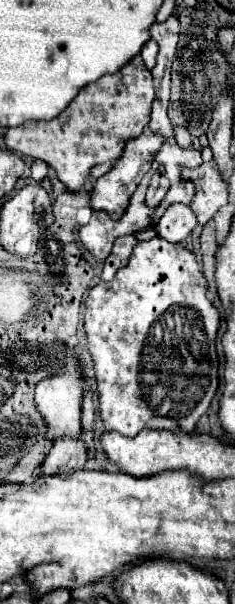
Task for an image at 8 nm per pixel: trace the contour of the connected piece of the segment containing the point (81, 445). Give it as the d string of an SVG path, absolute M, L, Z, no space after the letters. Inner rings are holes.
M63 436L63 440L55 440L41 466L39 478L51 476L55 472L83 470L87 462L87 450L89 446L83 440L83 436L79 436L79 440L71 440L69 436Z

